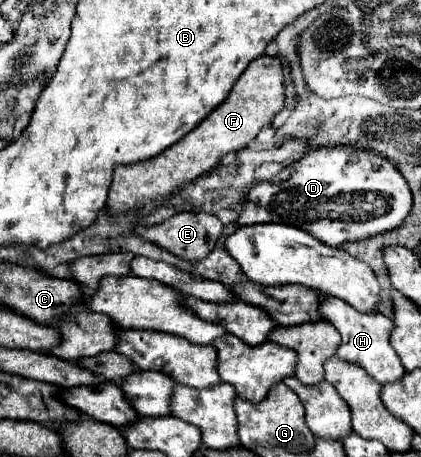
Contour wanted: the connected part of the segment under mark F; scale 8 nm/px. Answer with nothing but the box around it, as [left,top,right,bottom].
[107,54,285,214]

